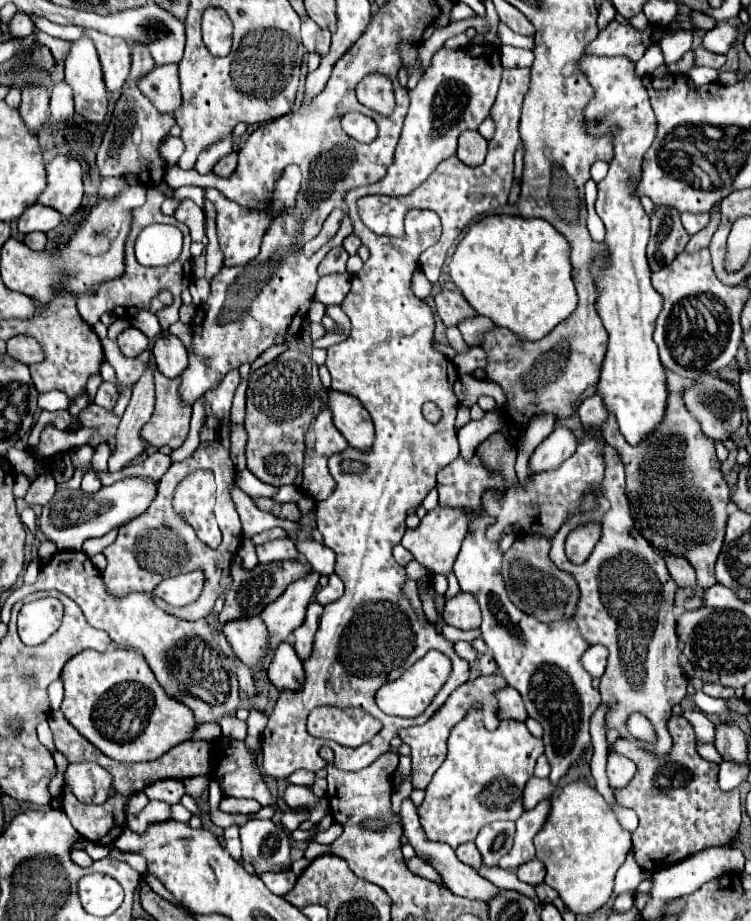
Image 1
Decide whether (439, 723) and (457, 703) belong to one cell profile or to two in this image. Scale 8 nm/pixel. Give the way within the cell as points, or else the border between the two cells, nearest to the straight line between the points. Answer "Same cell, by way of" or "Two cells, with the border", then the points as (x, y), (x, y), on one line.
Same cell, by way of (451, 712)

